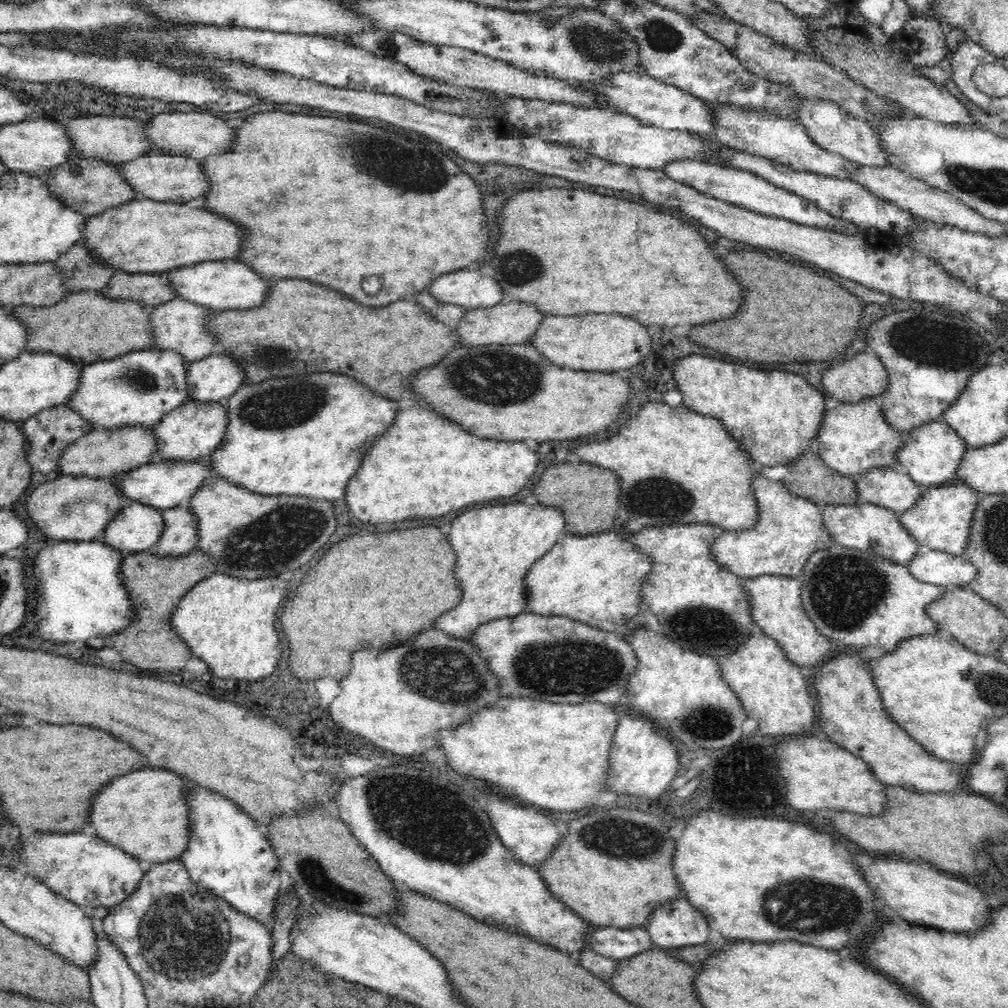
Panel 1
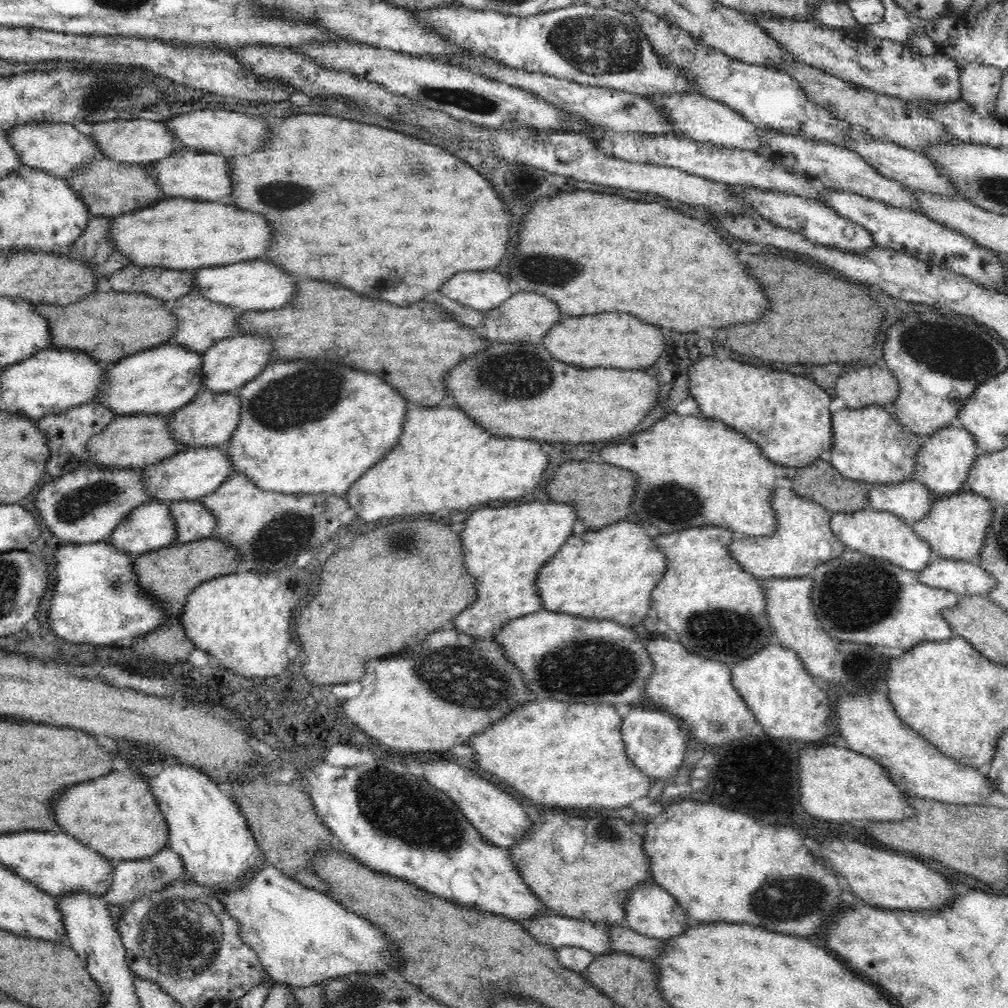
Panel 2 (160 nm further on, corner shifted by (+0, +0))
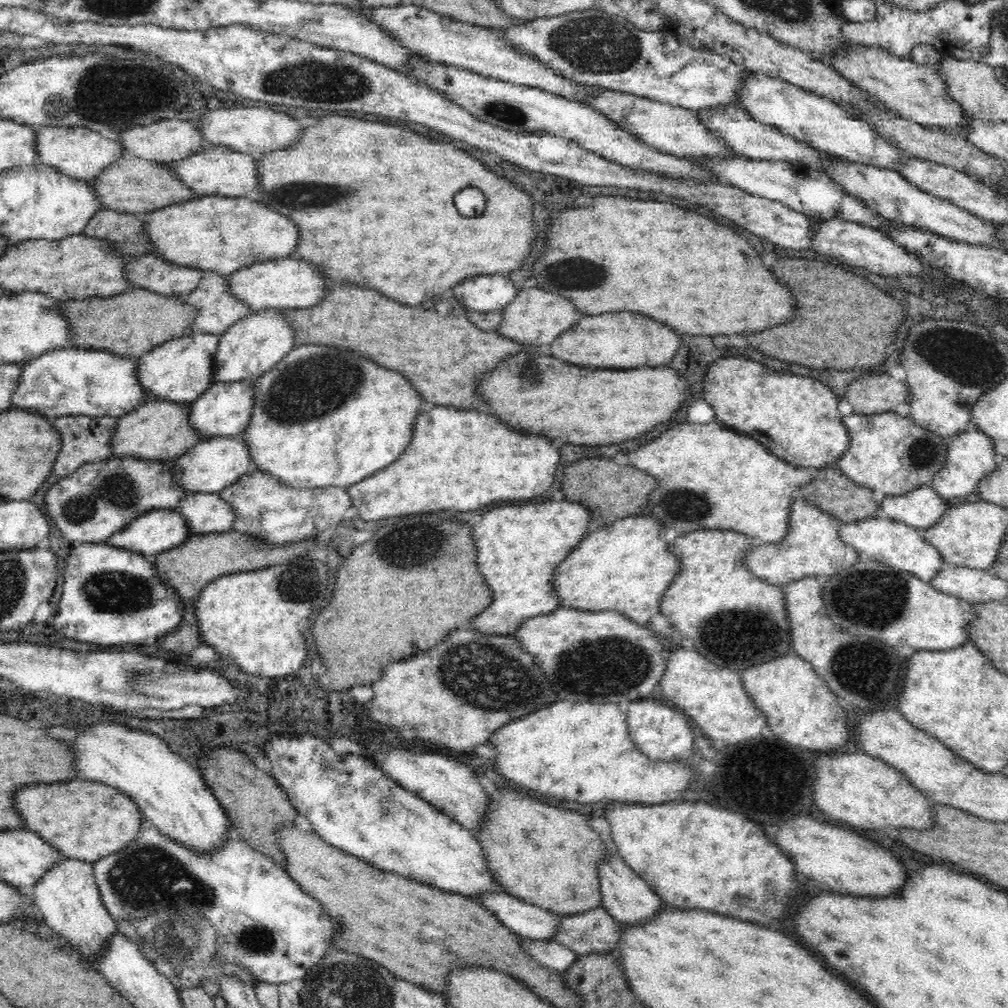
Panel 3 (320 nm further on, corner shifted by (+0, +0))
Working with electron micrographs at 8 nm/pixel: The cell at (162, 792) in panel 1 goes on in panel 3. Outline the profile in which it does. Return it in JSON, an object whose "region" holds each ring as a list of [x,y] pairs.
{"region":[[[78,779],[24,786],[16,792],[16,810],[24,823],[22,828],[36,833],[65,858],[91,863],[118,852],[130,840],[138,838],[140,824],[144,822],[139,807],[118,789]]]}

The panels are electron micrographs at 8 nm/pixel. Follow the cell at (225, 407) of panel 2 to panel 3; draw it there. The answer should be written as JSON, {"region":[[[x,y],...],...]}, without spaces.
{"region":[[[248,380],[235,382],[214,381],[212,387],[202,393],[195,401],[189,412],[191,425],[199,432],[202,438],[212,436],[241,435],[249,425],[255,403],[257,383]]]}

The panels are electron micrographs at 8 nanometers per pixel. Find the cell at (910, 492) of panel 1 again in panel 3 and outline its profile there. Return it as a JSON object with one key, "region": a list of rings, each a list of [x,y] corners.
{"region":[[[926,484],[903,495],[886,495],[877,516],[900,521],[925,532],[944,516],[950,504],[932,486]]]}

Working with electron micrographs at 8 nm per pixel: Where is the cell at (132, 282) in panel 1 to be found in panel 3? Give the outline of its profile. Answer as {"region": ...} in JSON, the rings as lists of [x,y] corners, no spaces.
{"region":[[[154,250],[134,257],[126,266],[127,278],[133,287],[141,287],[166,296],[186,299],[198,288],[203,272],[160,257]]]}

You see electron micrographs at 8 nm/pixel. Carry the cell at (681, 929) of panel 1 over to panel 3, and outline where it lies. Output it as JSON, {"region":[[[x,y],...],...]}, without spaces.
{"region":[[[606,853],[598,860],[598,878],[600,884],[600,904],[606,912],[619,922],[638,924],[648,920],[656,910],[664,905],[663,900],[652,888],[638,876],[618,855]]]}

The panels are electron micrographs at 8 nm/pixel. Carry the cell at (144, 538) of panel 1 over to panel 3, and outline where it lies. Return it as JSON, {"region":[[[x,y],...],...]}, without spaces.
{"region":[[[158,509],[136,517],[124,530],[108,537],[108,544],[153,558],[179,547],[191,536],[191,527],[177,509]]]}

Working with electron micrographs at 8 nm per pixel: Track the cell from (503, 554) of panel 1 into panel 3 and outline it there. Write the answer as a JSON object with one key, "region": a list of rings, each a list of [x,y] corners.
{"region":[[[542,502],[494,508],[476,524],[478,568],[494,592],[494,602],[474,620],[484,634],[514,634],[524,620],[547,615],[560,606],[552,590],[554,570],[564,562],[576,544],[586,536],[590,514],[576,502]]]}

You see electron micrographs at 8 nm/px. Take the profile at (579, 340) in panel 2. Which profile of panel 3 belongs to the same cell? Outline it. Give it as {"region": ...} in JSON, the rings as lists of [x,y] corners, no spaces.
{"region":[[[606,312],[602,316],[584,316],[576,324],[576,328],[564,332],[552,344],[552,352],[556,358],[572,362],[576,366],[596,368],[662,366],[672,362],[678,348],[680,338],[672,328],[636,312]]]}

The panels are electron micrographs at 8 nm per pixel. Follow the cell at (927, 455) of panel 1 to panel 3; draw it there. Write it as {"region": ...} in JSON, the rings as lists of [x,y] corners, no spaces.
{"region":[[[969,429],[953,437],[947,448],[945,467],[936,473],[930,486],[946,501],[952,503],[964,502],[976,498],[976,490],[980,481],[990,476],[1004,461],[993,447],[993,440],[984,432],[977,429]]]}

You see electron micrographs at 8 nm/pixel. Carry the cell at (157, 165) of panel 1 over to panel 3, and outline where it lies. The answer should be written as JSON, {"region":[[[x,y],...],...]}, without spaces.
{"region":[[[217,145],[208,152],[196,153],[184,160],[171,162],[170,165],[177,177],[195,192],[195,196],[254,197],[252,190],[256,190],[260,182],[259,161],[254,158],[258,157],[246,152],[234,152],[228,146]]]}

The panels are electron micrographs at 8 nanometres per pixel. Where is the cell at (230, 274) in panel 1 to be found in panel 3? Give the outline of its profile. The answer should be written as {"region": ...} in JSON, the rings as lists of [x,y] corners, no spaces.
{"region":[[[280,258],[254,264],[232,273],[229,279],[231,293],[245,302],[251,311],[278,308],[287,312],[310,308],[320,304],[326,292],[324,274],[318,272],[314,264],[308,264],[306,260],[292,260],[292,258]]]}

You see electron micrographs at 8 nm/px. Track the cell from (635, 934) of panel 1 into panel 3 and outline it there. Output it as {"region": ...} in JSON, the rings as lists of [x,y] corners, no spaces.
{"region":[[[504,890],[480,892],[468,898],[494,913],[517,936],[550,941],[558,928],[558,915],[536,905],[526,904]]]}

